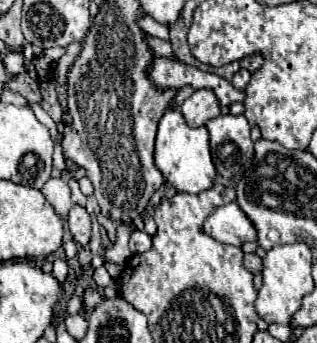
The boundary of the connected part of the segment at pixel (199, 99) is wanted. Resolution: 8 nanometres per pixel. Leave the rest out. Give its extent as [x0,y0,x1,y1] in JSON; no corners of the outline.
[180,89,220,127]

